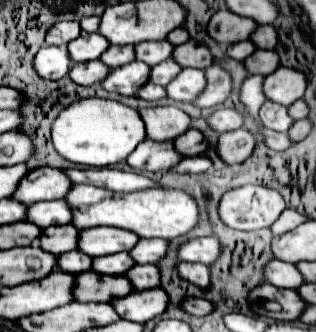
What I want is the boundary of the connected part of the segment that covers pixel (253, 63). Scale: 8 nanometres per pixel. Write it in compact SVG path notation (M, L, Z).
M255 50L247 60L247 70L251 74L271 74L279 66L277 50Z

